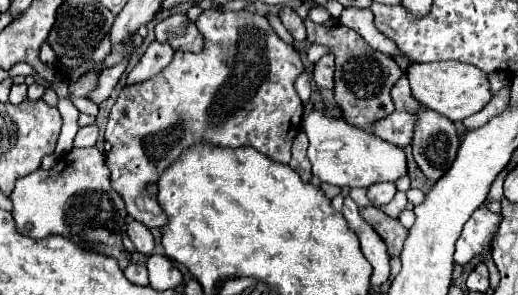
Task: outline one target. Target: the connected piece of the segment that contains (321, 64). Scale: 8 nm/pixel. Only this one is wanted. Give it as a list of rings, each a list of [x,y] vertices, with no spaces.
[[[324,54],[314,64],[314,82],[320,88],[332,88],[334,86],[334,56]]]

